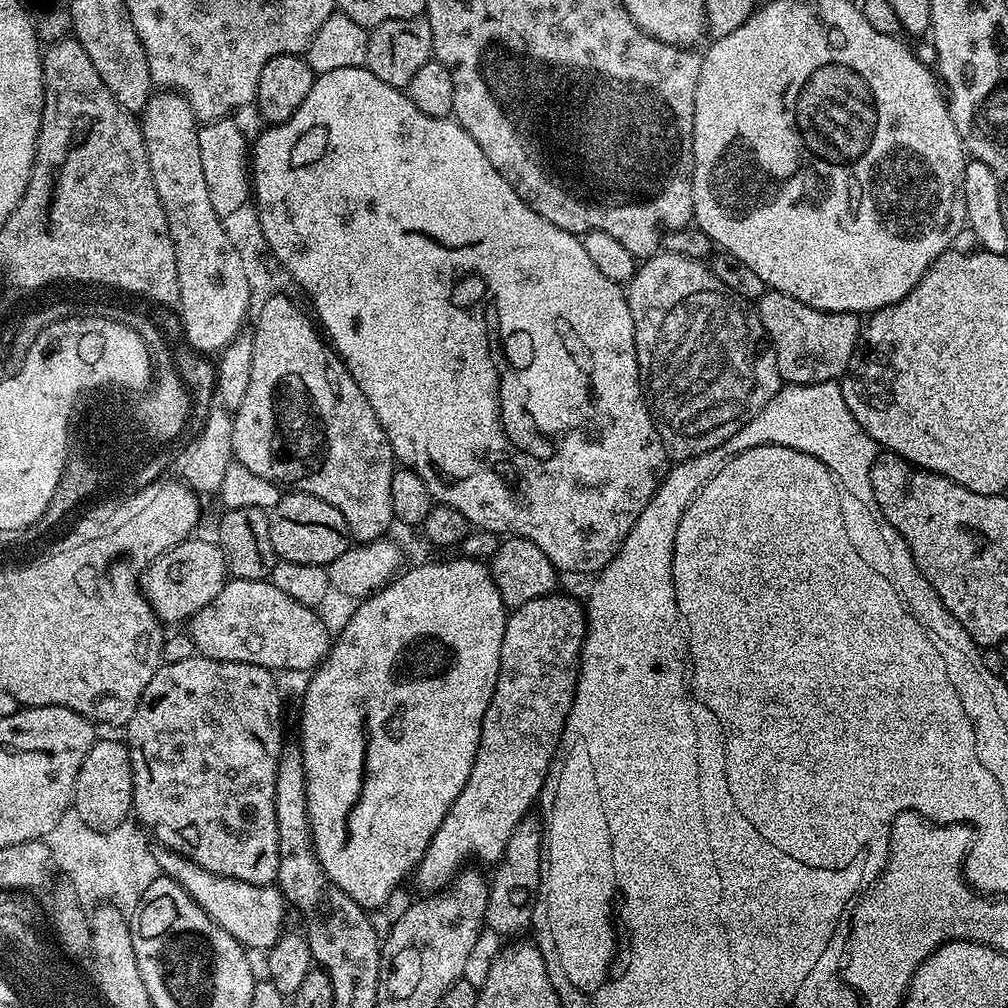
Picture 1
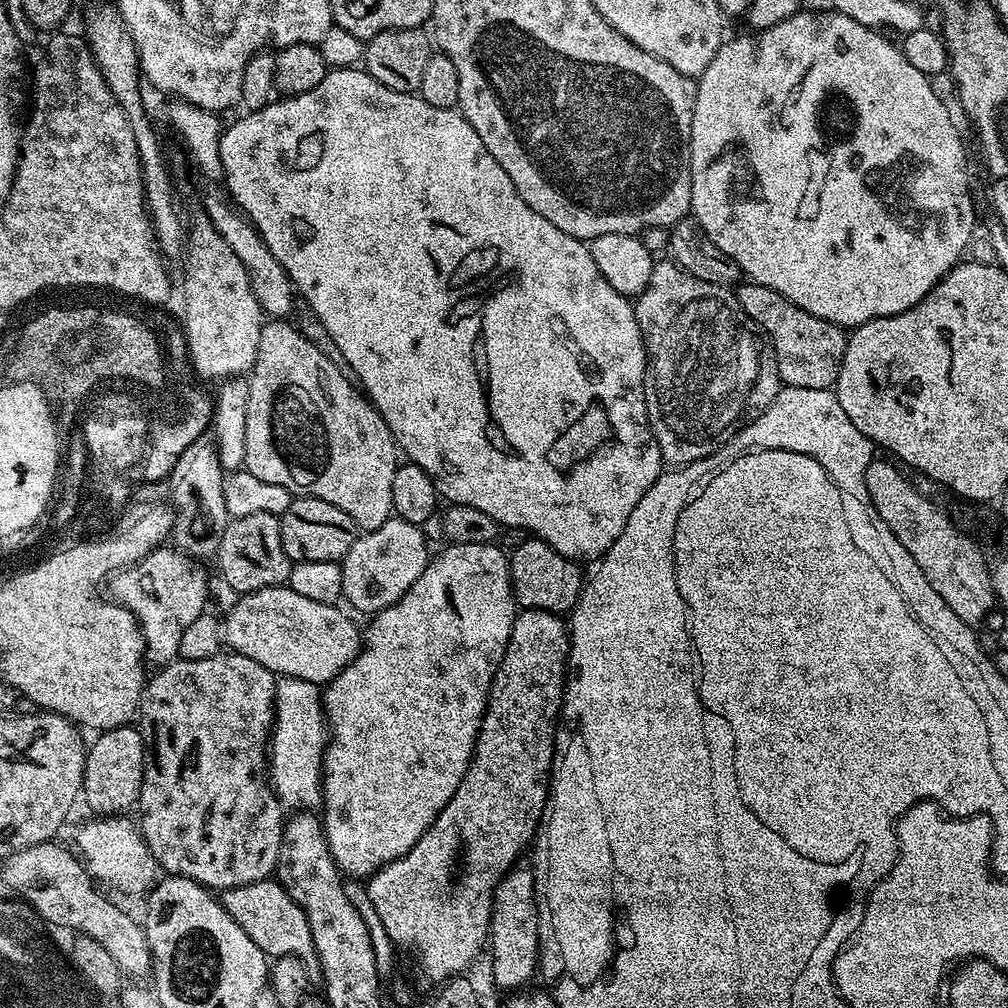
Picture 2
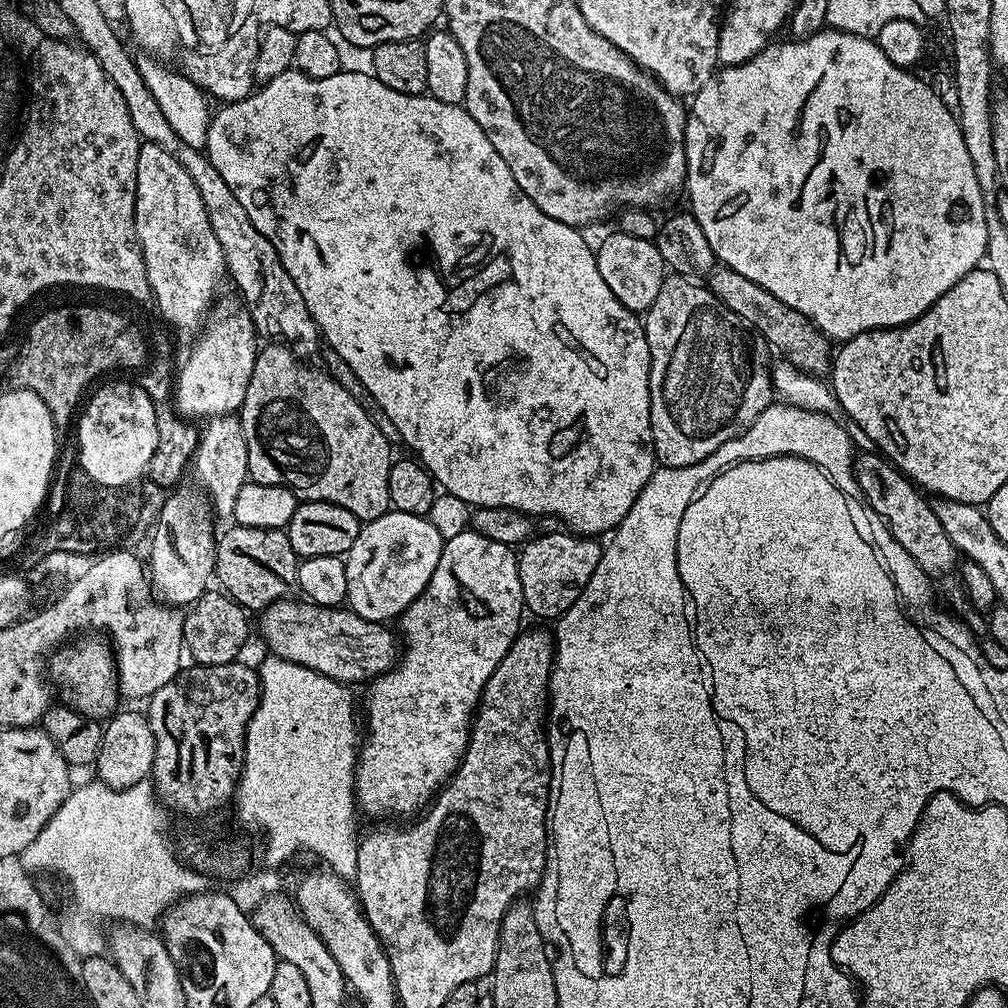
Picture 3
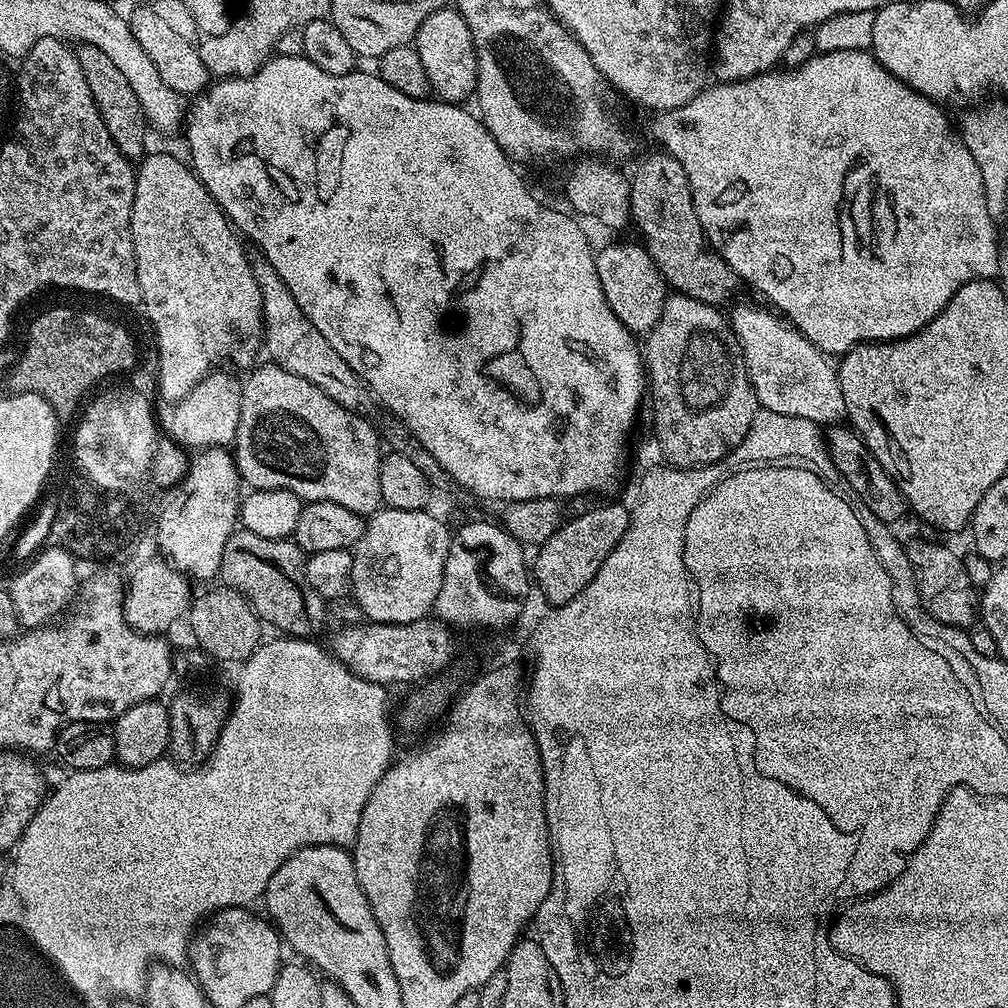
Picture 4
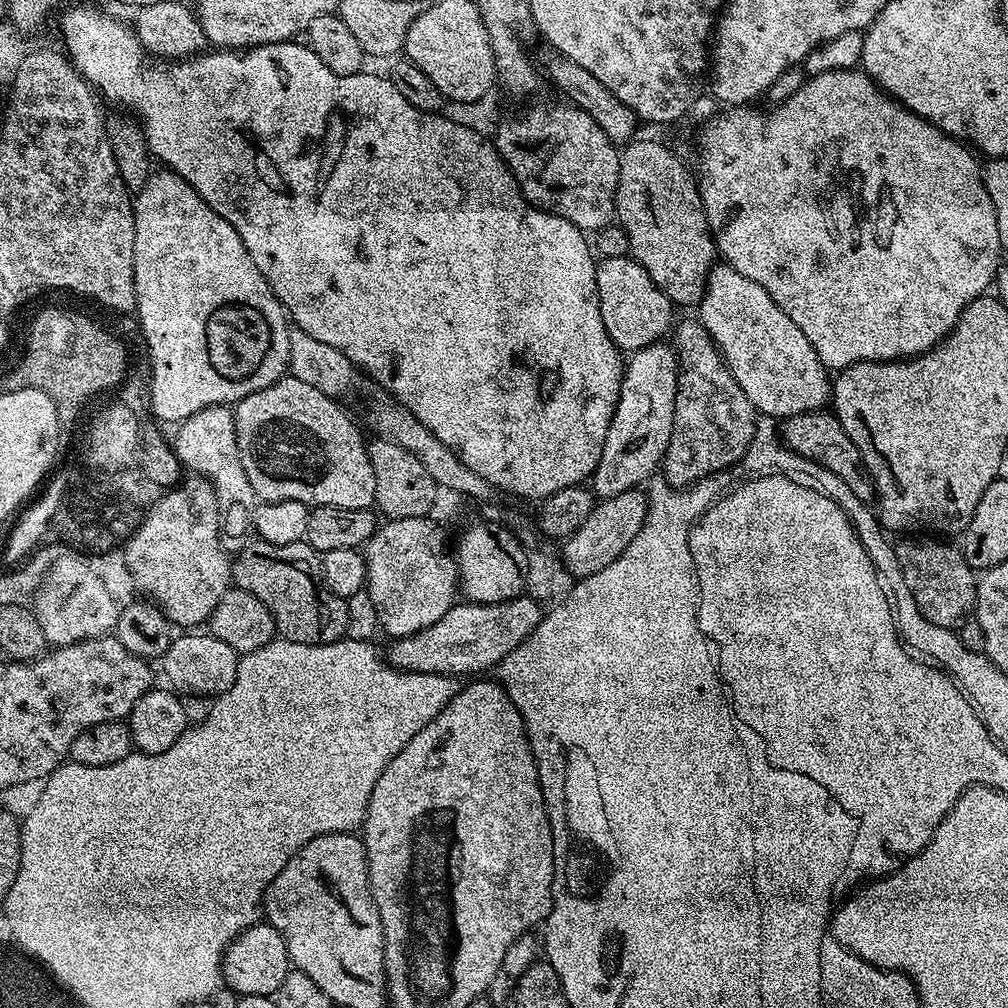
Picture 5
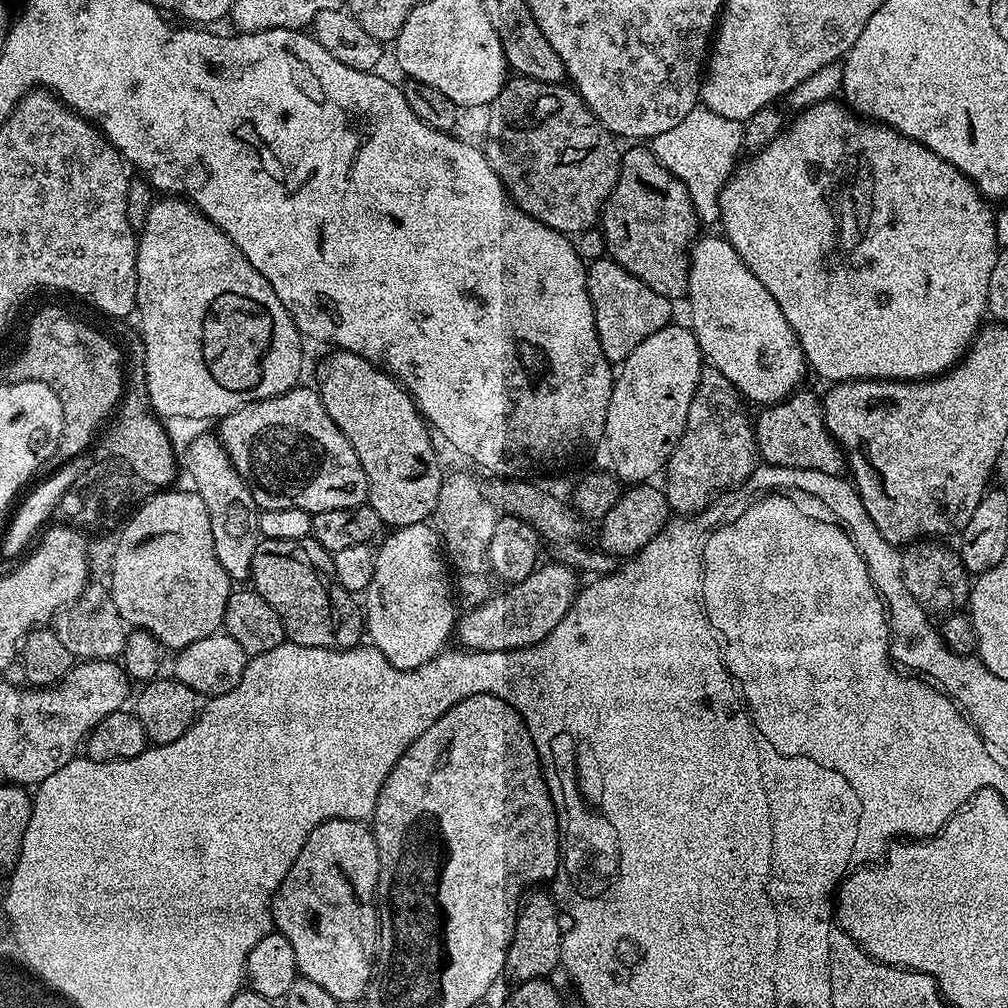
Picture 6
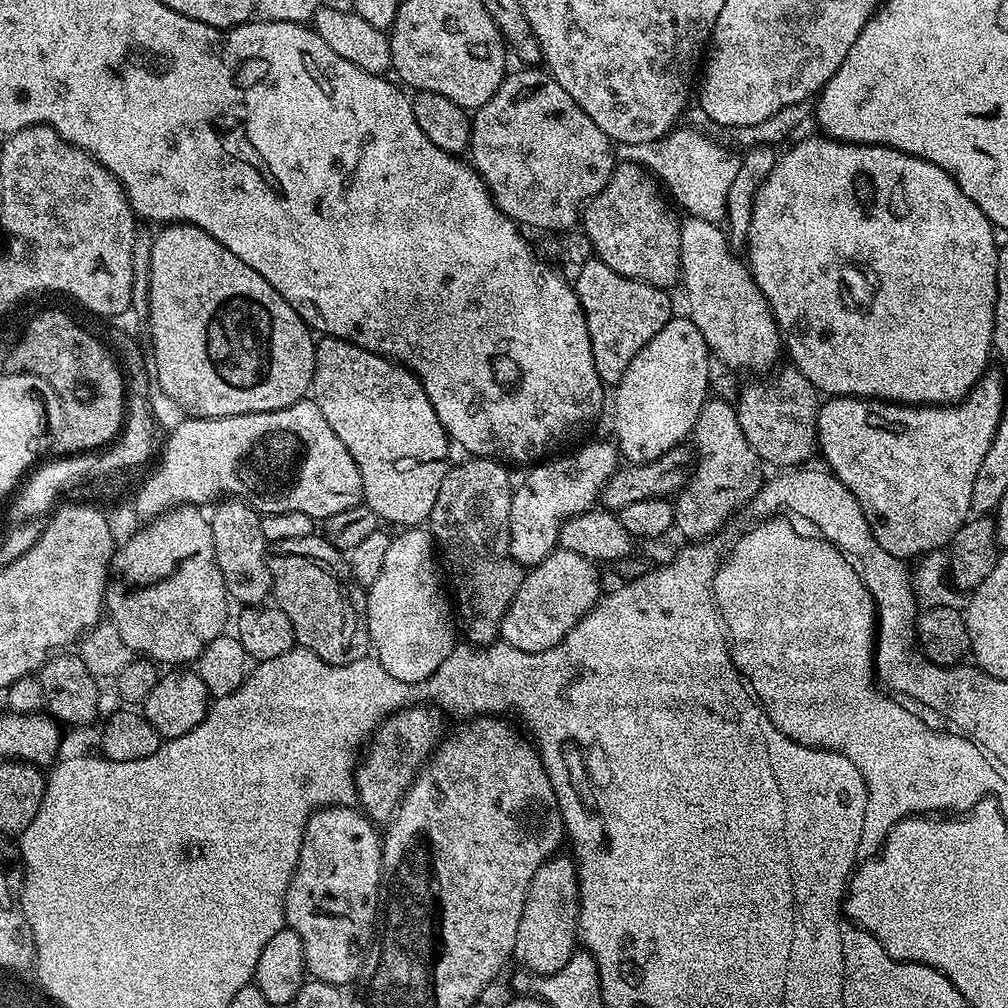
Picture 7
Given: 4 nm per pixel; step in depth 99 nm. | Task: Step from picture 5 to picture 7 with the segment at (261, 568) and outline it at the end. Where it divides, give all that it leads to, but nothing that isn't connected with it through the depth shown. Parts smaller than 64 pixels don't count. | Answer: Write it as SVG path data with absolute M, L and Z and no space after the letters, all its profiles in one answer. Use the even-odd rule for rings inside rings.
M294 558L294 566L298 566L296 572L302 572L304 578L296 574L292 578L284 578L282 572L288 572L288 570L282 570L282 568L288 568L288 566L290 562L284 560L284 562L276 562L274 570L270 570L271 595L274 597L275 607L282 609L286 618L290 618L290 626L294 626L294 634L299 647L307 652L318 654L318 658L322 658L322 662L327 664L342 664L342 658L346 658L342 656L342 650L346 650L346 646L354 642L354 636L368 636L368 601L365 589L361 587L357 592L338 592L338 572L336 570L318 570L312 564L296 560L296 558Z

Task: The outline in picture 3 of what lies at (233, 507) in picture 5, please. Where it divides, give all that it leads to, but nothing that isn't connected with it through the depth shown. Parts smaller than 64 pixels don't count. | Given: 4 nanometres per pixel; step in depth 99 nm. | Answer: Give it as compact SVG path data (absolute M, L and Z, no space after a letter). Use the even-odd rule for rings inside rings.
M236 304L217 307L207 317L202 331L195 337L196 345L184 369L181 372L179 369L175 377L174 407L185 418L231 416L239 413L246 398L246 386L250 382L258 351L258 333L247 308Z

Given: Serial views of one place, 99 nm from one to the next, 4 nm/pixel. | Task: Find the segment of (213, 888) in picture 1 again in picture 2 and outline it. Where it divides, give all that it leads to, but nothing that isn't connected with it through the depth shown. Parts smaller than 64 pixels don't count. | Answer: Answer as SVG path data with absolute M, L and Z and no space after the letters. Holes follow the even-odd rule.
M269 878L246 886L223 889L222 903L226 914L230 914L230 918L234 918L234 922L238 922L242 930L246 930L246 934L250 934L254 946L258 946L258 950L262 950L265 956L296 956L308 967L309 981L316 982L321 979L320 963L316 957L306 914L275 879Z

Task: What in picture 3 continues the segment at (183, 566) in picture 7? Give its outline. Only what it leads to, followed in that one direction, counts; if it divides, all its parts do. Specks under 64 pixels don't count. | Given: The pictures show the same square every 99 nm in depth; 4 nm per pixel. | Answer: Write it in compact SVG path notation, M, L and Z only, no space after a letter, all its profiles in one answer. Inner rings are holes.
M239 415L214 416L200 432L200 445L194 457L194 472L200 479L199 487L206 493L215 515L231 517L234 501L238 498L238 490L249 483L248 451L246 450L246 434L240 425Z

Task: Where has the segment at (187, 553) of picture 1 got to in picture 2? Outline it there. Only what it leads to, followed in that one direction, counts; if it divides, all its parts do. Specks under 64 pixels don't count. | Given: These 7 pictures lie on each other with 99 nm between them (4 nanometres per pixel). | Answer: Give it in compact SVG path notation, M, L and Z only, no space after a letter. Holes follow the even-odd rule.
M161 546L137 564L121 568L111 577L111 599L128 608L140 624L144 647L149 661L156 666L172 663L180 654L180 643L186 626L194 618L205 615L204 603L208 600L208 576L191 556L177 552L173 547Z

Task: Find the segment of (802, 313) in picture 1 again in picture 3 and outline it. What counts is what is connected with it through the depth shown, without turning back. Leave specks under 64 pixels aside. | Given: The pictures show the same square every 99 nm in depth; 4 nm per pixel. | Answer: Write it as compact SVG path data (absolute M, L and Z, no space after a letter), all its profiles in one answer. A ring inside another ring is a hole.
M717 266L708 273L706 286L721 300L745 325L757 328L778 351L785 361L798 370L808 372L812 376L823 377L831 369L834 359L834 348L827 336L810 318L798 314L794 306L786 306L782 298L774 298L770 290L750 282L750 278L742 278L738 270Z

